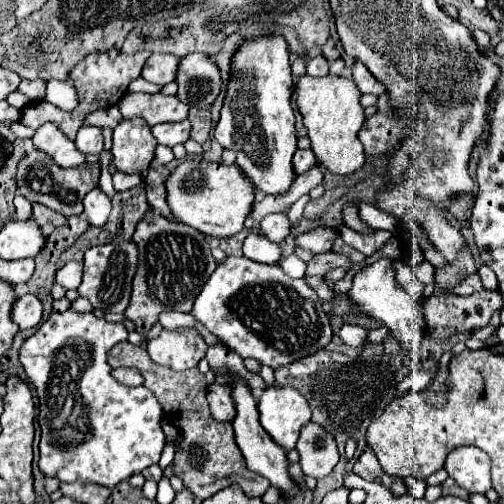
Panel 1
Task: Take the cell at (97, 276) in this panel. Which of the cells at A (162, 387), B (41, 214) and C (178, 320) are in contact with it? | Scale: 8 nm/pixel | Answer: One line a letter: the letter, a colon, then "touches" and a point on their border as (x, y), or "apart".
A: apart
B: apart
C: apart

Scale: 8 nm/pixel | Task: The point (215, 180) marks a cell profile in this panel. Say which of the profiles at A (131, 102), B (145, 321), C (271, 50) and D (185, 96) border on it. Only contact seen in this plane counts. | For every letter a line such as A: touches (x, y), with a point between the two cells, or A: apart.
A: apart
B: touches (191, 227)
C: touches (244, 173)
D: apart

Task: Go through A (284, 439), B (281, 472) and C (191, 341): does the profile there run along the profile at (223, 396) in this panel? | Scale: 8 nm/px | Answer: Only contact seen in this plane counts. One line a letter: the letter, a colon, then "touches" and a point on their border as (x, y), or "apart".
A: apart
B: touches (232, 401)
C: apart

